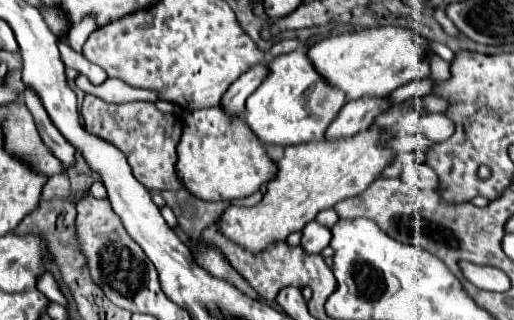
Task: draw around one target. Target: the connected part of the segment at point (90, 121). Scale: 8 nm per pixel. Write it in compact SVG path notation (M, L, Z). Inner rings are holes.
M86 96L82 104L84 128L114 144L132 168L134 178L148 190L180 190L182 180L176 176L176 144L182 136L182 122L174 114L160 112L152 102L108 104L96 96Z

